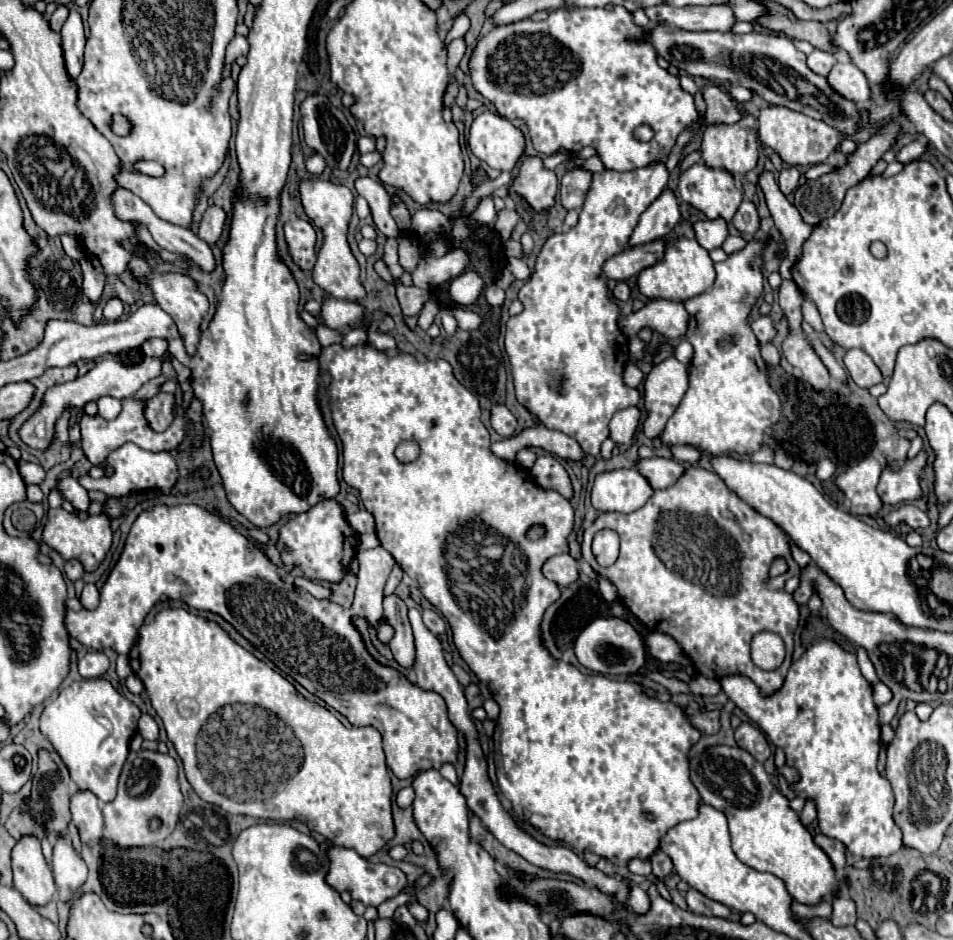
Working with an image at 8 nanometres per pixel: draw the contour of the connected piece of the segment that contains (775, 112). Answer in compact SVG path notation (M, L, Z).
M768 106L758 112L758 138L764 146L776 150L784 162L794 166L812 166L824 162L836 150L840 140L836 128L832 128L830 124L784 106Z

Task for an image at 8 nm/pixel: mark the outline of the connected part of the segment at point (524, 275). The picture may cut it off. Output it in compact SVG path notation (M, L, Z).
M510 258L510 260L508 260L508 268L512 270L512 274L514 274L518 280L528 280L528 278L530 278L530 268L528 268L526 262L520 260L520 258Z

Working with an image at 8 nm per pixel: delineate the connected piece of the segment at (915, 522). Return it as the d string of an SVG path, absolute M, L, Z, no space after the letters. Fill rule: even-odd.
M902 504L898 510L894 510L892 514L888 514L886 518L886 524L890 526L896 526L898 522L904 522L908 524L910 528L926 528L930 524L926 512L922 512L918 506L914 504Z

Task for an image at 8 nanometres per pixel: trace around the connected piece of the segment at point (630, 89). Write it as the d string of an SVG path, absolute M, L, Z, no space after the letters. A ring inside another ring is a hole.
M620 4L610 10L574 6L556 8L542 22L526 18L498 26L480 36L470 58L470 78L474 88L496 106L500 116L508 120L520 118L526 122L532 144L540 154L550 156L560 150L580 150L584 146L592 146L608 170L626 172L644 168L668 160L678 136L686 128L700 128L694 96L682 90L678 76L672 76L668 70L658 66L654 46L640 38L650 32L652 26L636 26L632 14ZM642 124L654 130L654 138L650 142L634 138L634 130Z

